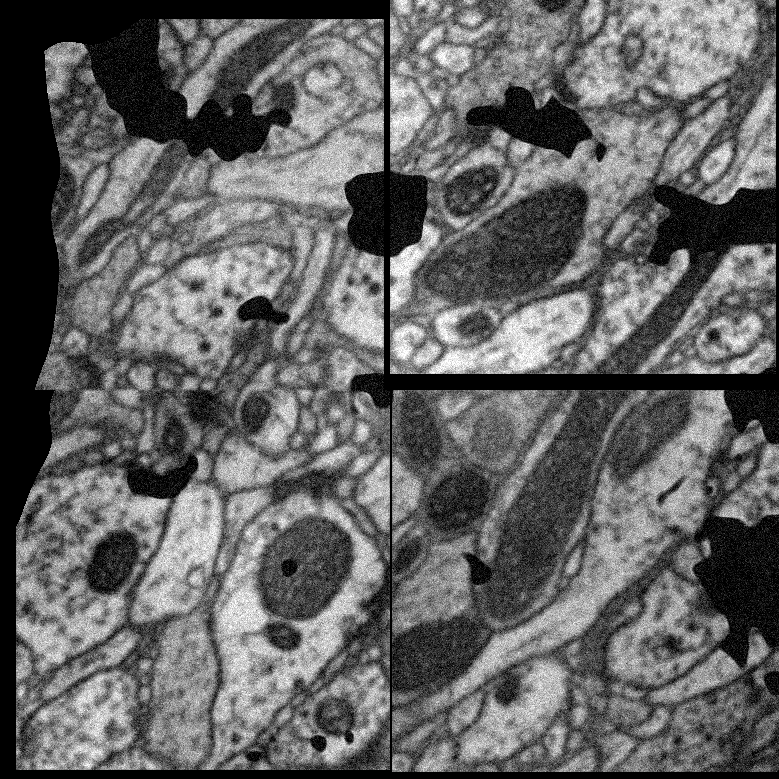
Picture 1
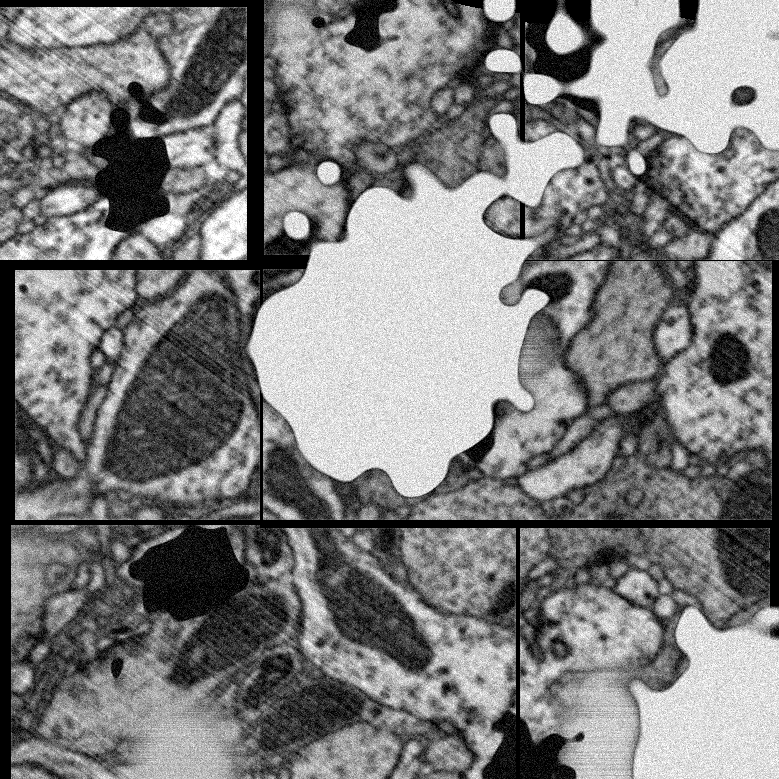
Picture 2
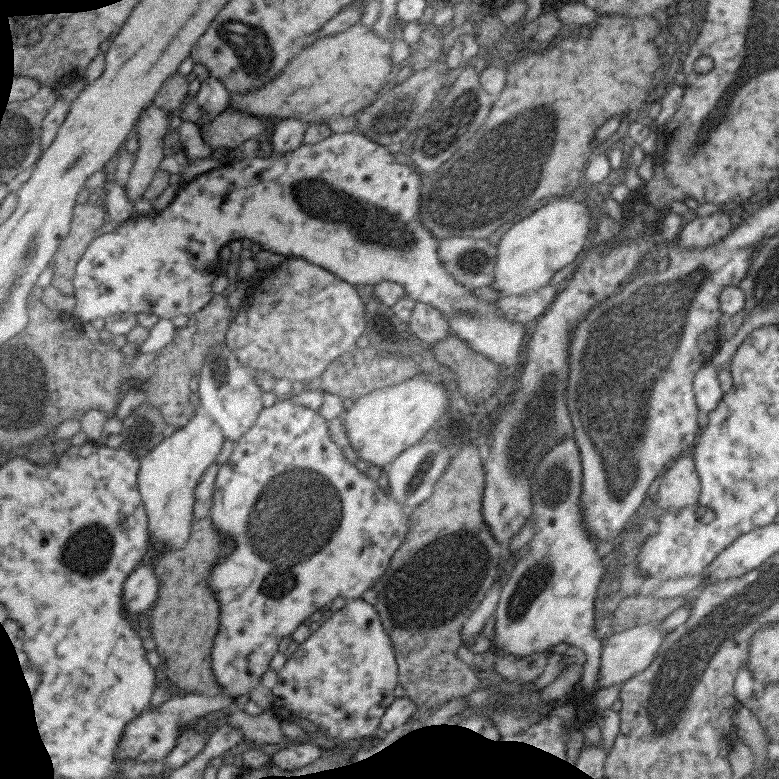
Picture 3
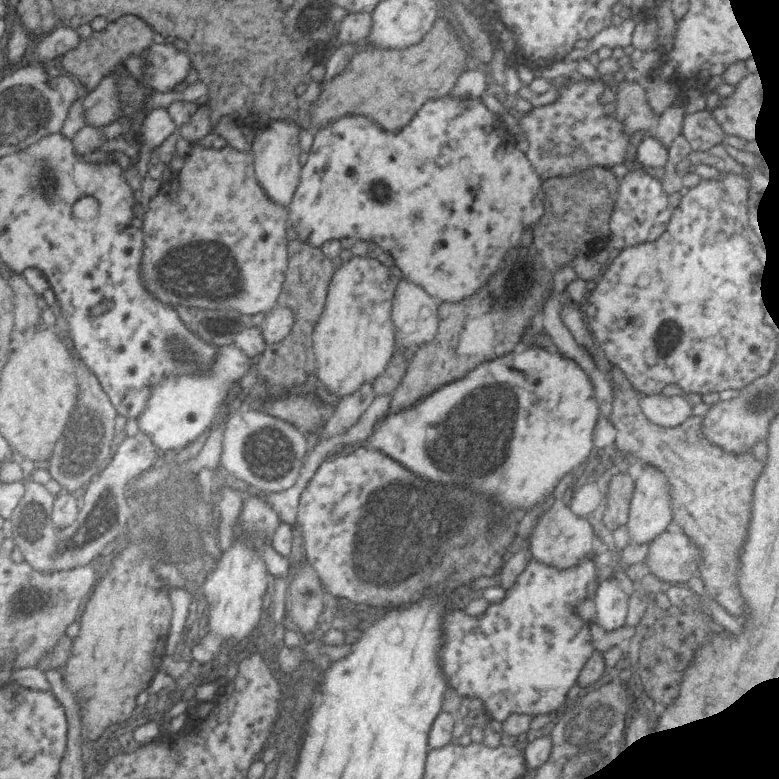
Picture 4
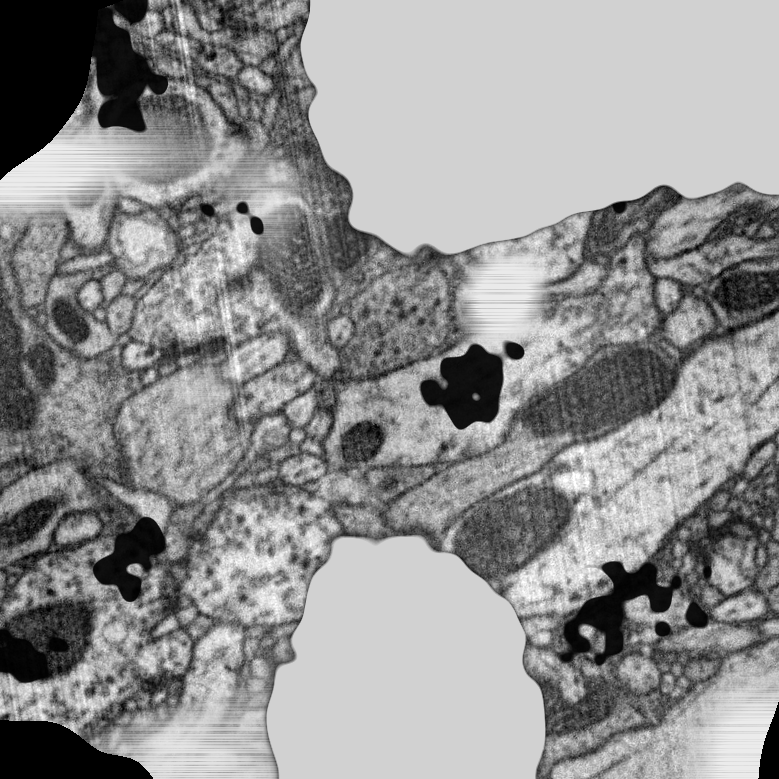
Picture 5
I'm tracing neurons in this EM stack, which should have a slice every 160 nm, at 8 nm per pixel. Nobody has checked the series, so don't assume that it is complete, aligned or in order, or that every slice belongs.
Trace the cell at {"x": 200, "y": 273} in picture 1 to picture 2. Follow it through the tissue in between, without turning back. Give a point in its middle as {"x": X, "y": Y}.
{"x": 366, "y": 628}

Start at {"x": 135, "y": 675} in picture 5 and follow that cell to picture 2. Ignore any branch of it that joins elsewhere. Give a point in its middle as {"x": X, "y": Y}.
{"x": 712, "y": 169}

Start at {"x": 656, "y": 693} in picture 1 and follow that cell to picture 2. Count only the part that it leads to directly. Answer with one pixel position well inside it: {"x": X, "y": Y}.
{"x": 61, "y": 200}

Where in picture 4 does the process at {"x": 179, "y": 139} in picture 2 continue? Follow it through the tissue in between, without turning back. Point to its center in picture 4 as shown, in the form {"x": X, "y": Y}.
{"x": 652, "y": 510}

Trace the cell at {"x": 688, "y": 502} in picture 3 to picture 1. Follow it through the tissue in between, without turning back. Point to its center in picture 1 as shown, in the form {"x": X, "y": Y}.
{"x": 688, "y": 562}

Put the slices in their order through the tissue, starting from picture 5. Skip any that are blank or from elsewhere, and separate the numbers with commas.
5, 4, 2, 3, 1

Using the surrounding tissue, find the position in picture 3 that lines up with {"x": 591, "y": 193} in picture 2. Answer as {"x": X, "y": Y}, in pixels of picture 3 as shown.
{"x": 284, "y": 686}

